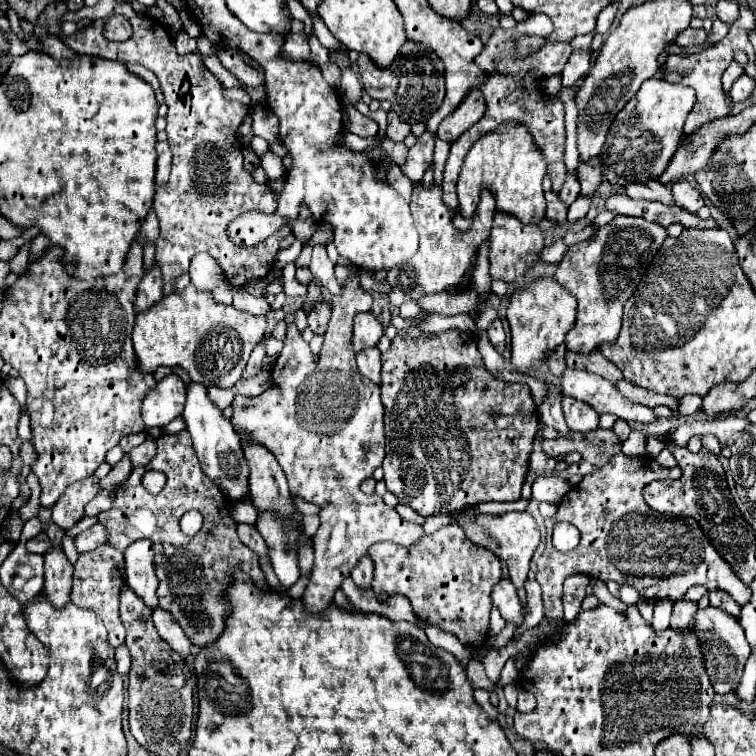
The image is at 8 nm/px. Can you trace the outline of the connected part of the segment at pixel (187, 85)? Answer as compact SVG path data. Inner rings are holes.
M56 4L46 6L36 20L36 26L44 28L48 36L58 36L76 54L92 54L116 62L136 62L152 70L160 80L164 102L168 106L166 134L174 154L170 180L158 188L154 196L154 210L160 220L156 262L160 262L164 282L188 272L188 264L198 252L208 252L220 264L234 288L240 288L250 280L264 278L272 270L280 241L284 237L280 236L281 231L276 232L282 226L280 216L271 214L276 210L274 192L268 186L258 184L252 174L244 170L242 152L232 152L238 148L236 130L250 108L224 98L224 86L218 82L218 78L214 78L212 72L208 72L198 52L184 56L176 54L170 34L158 20L146 14L134 14L130 6L118 6L116 14L124 14L132 24L134 32L126 42L112 42L104 38L106 20L96 20L90 28L78 30L72 36L64 36L60 30L64 12L62 8L56 8ZM226 232L236 246L228 242Z

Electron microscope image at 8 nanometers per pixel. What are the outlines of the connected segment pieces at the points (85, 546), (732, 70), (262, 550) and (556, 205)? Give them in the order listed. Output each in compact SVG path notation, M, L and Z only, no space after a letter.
M98 522L92 528L78 534L74 540L76 540L76 550L78 552L90 552L96 546L102 546L102 544L108 542L108 530Z
M732 62L732 64L726 68L726 72L724 72L724 76L722 76L722 82L724 82L724 90L726 90L726 92L732 88L732 82L734 82L742 72L744 72L744 66L738 64L738 62Z
M238 524L238 536L240 540L258 556L264 556L268 550L266 550L266 542L264 538L260 536L260 532L256 530L256 526L252 524Z
M554 190L546 192L546 218L556 220L556 222L564 222L566 212L568 212L568 206L564 206L564 202L560 202L558 192L554 192Z

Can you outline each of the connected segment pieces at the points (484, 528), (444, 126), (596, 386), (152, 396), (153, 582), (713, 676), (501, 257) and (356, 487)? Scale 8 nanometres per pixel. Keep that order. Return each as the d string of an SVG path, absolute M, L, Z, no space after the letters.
M466 506L462 508L460 512L454 512L454 520L460 528L466 528L468 520L470 520L470 526L474 528L474 538L472 542L486 548L486 550L492 550L500 560L504 560L508 564L508 570L510 570L510 580L516 588L522 588L524 586L524 580L528 576L528 568L530 568L530 558L534 554L534 550L538 548L540 544L540 530L534 522L534 518L528 514L528 512L506 512L506 514L472 514L470 512L472 506Z
M472 88L466 94L466 98L458 104L458 108L440 122L436 134L446 142L454 142L462 132L466 132L482 118L484 110L486 110L486 104L480 88Z
M566 368L562 372L562 394L590 404L598 414L614 414L632 422L652 422L656 416L648 406L634 404L624 398L616 386L598 374Z
M176 374L164 376L142 402L142 420L148 428L166 426L184 410L184 382Z
M136 540L124 552L126 582L144 598L150 608L158 606L156 588L158 578L154 574L154 548L150 540Z
M716 606L708 608L698 608L694 614L694 626L692 632L698 636L702 654L704 654L704 668L710 676L710 682L718 694L726 694L738 688L744 664L750 654L750 646L744 638L744 630L740 630L740 622L736 616L728 614L726 610L718 610Z
M496 212L494 214L494 224L490 230L490 276L494 280L504 280L504 282L514 282L518 276L522 276L536 260L538 252L544 248L544 238L542 230L538 226L528 226L522 224L516 216Z
M352 266L352 278L346 282L344 294L334 296L331 304L332 316L327 328L327 342L323 344L318 356L314 356L308 342L302 340L296 324L288 324L284 348L272 368L272 386L256 398L237 395L234 398L234 414L230 418L236 432L248 432L254 440L272 450L288 478L290 492L320 508L320 528L314 536L314 568L304 592L304 602L308 602L308 610L316 612L324 610L324 606L332 602L336 588L340 588L342 580L350 576L352 566L356 566L358 558L366 554L368 546L390 540L410 550L424 538L424 528L416 522L406 522L404 518L400 518L394 508L384 504L382 496L366 496L364 492L360 492L362 480L372 476L372 472L382 466L384 460L384 404L380 402L380 388L368 382L368 378L362 380L356 368L356 352L350 344L352 320L356 314L370 311L373 304L371 295L364 292L358 284L356 266Z

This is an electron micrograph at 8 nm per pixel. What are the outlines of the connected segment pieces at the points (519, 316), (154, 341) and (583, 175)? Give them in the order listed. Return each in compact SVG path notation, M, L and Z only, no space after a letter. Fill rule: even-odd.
M542 276L532 284L516 290L508 304L508 324L512 334L512 366L516 370L532 368L538 360L546 358L550 348L564 342L566 334L572 330L576 318L576 298L570 294L556 278Z
M194 286L178 294L168 294L148 310L136 314L134 350L140 370L154 372L158 366L182 366L190 380L218 388L234 386L248 362L252 348L266 330L264 316L252 316L234 306L218 304L212 292L200 292Z
M592 156L590 160L584 160L580 158L578 160L578 170L576 170L576 176L582 184L582 192L580 194L588 194L592 196L602 180L602 170L600 170L600 160L596 156Z

